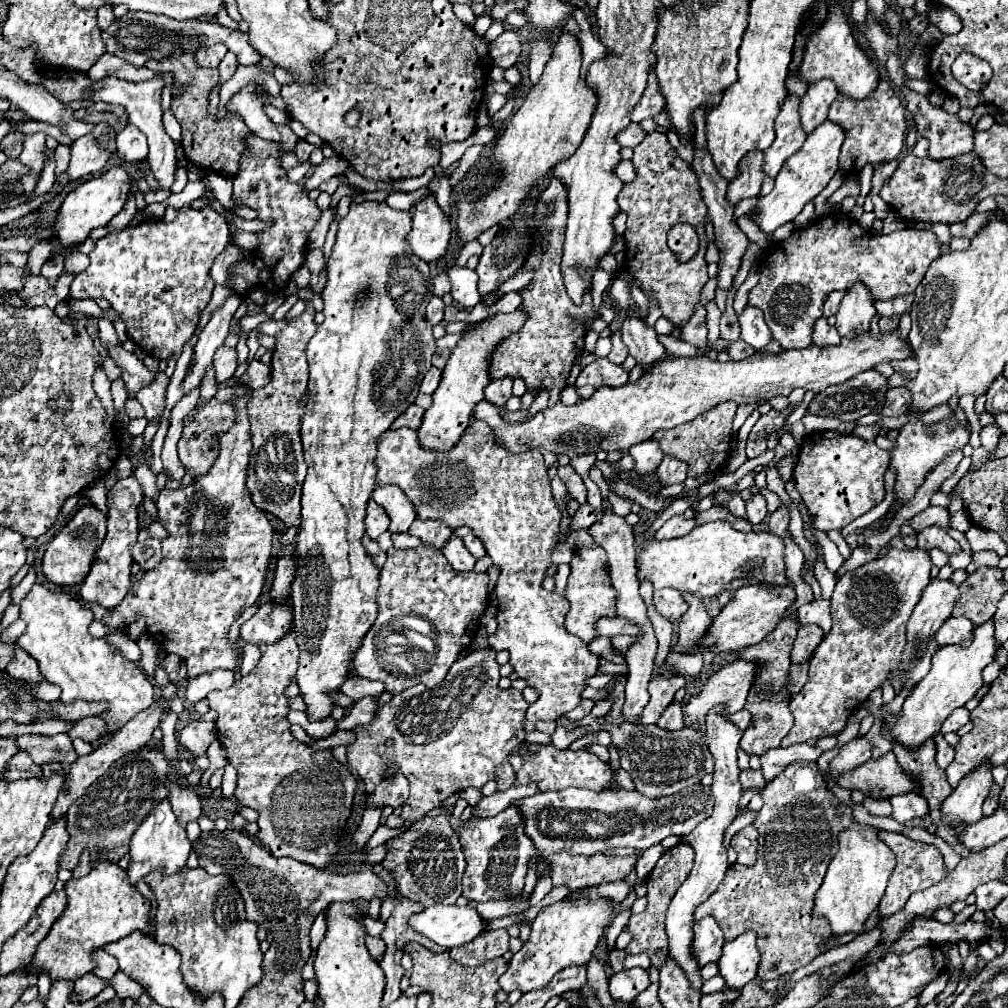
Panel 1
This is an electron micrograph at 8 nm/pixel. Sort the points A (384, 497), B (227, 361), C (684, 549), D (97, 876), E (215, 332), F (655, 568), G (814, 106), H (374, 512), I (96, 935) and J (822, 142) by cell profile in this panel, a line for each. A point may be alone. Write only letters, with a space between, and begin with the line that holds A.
A
B
C F
D I
E
G
H
J

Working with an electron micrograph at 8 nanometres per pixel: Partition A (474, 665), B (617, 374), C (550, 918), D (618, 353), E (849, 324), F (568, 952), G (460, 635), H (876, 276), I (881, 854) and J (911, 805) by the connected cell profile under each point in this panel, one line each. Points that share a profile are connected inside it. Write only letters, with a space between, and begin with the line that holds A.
A
B
C F
D
E
G
H
I
J

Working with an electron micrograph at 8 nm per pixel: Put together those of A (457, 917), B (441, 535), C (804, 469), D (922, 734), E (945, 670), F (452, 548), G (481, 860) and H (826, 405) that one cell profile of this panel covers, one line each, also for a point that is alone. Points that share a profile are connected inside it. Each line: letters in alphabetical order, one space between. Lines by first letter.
A
B
C
D E
F
G
H

